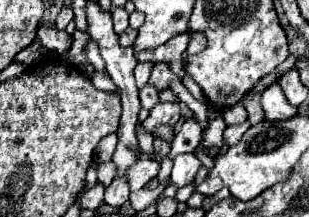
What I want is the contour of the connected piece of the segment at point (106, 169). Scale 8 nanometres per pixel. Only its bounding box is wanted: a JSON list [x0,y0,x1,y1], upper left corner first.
[98,161,118,187]

